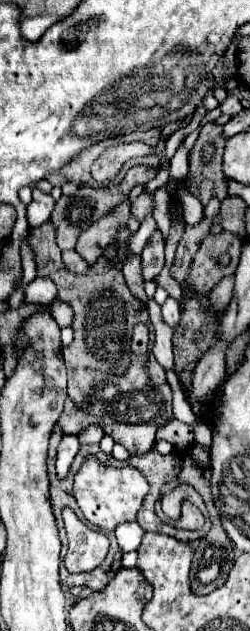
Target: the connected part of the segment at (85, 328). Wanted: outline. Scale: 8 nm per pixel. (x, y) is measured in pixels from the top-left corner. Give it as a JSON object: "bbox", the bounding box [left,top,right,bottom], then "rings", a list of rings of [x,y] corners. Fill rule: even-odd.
{"bbox":[29,222,149,408],"rings":[[[51,222],[33,228],[29,234],[29,242],[33,252],[37,254],[37,274],[51,278],[57,284],[59,298],[75,310],[75,320],[71,324],[75,330],[75,338],[67,348],[63,348],[63,358],[69,378],[69,398],[79,408],[87,408],[91,390],[95,390],[109,376],[121,376],[127,372],[135,314],[137,314],[137,324],[139,322],[147,324],[149,322],[147,306],[137,300],[137,312],[135,312],[135,298],[125,284],[123,272],[113,268],[105,256],[101,256],[101,260],[97,260],[97,264],[93,264],[85,274],[69,272],[61,262],[61,250],[53,246]]]}

